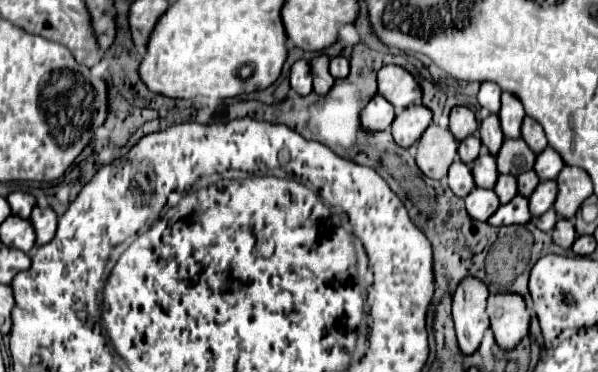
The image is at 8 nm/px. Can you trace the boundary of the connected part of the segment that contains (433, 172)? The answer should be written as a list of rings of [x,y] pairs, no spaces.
[[[430,124],[418,142],[416,164],[424,176],[432,180],[442,180],[456,158],[456,150],[456,138],[448,130]]]

